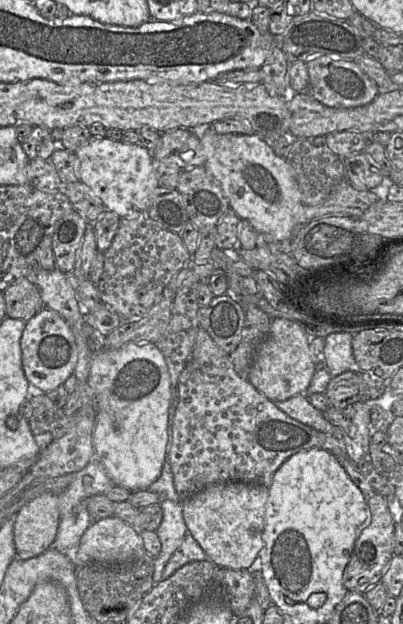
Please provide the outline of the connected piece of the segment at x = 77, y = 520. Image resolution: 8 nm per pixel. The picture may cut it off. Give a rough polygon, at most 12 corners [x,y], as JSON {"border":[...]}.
{"border":[[96,457],[58,496],[60,522],[49,549],[75,564],[94,521],[87,499],[114,483]]}

